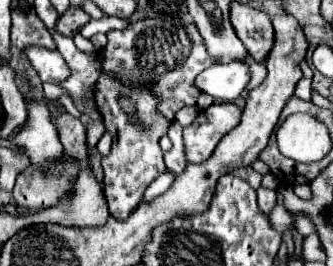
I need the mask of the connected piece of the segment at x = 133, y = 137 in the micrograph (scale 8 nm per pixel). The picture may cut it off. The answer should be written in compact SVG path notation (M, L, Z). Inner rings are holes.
M102 74L98 78L98 82L94 86L94 98L96 98L98 112L104 118L106 130L112 134L112 150L108 156L102 158L104 196L108 200L110 214L116 220L126 220L134 212L134 208L140 204L140 200L144 198L144 192L152 184L152 180L156 180L166 170L158 140L162 134L166 134L170 122L166 118L158 116L156 100L152 100L150 89L110 80L110 76L106 76L106 74ZM122 96L126 96L126 98L130 96L130 100L134 102L142 128L138 124L132 124L130 114L126 114L120 108ZM106 104L108 104L108 110L106 110Z

